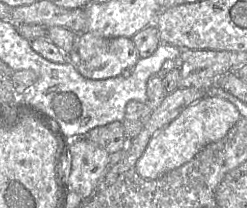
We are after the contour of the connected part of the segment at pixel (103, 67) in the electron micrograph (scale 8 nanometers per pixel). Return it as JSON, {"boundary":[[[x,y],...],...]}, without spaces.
{"boundary":[[[91,32],[77,35],[68,61],[85,78],[102,80],[133,68],[140,56],[131,38],[106,38]]]}

